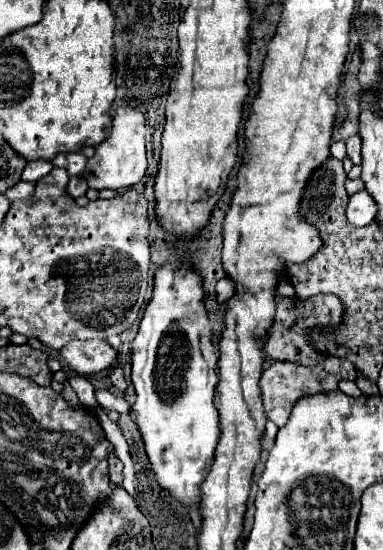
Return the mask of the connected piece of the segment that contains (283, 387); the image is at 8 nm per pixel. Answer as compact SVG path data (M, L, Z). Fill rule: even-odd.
M335 358L335 374L323 372L323 376L313 376L311 368L305 368L301 364L271 364L263 376L261 376L261 390L263 390L263 406L267 412L267 418L273 420L279 428L285 426L289 420L291 408L295 406L297 400L311 396L311 394L321 394L321 392L331 392L337 390L339 380L355 380L357 378L357 368L353 362Z

